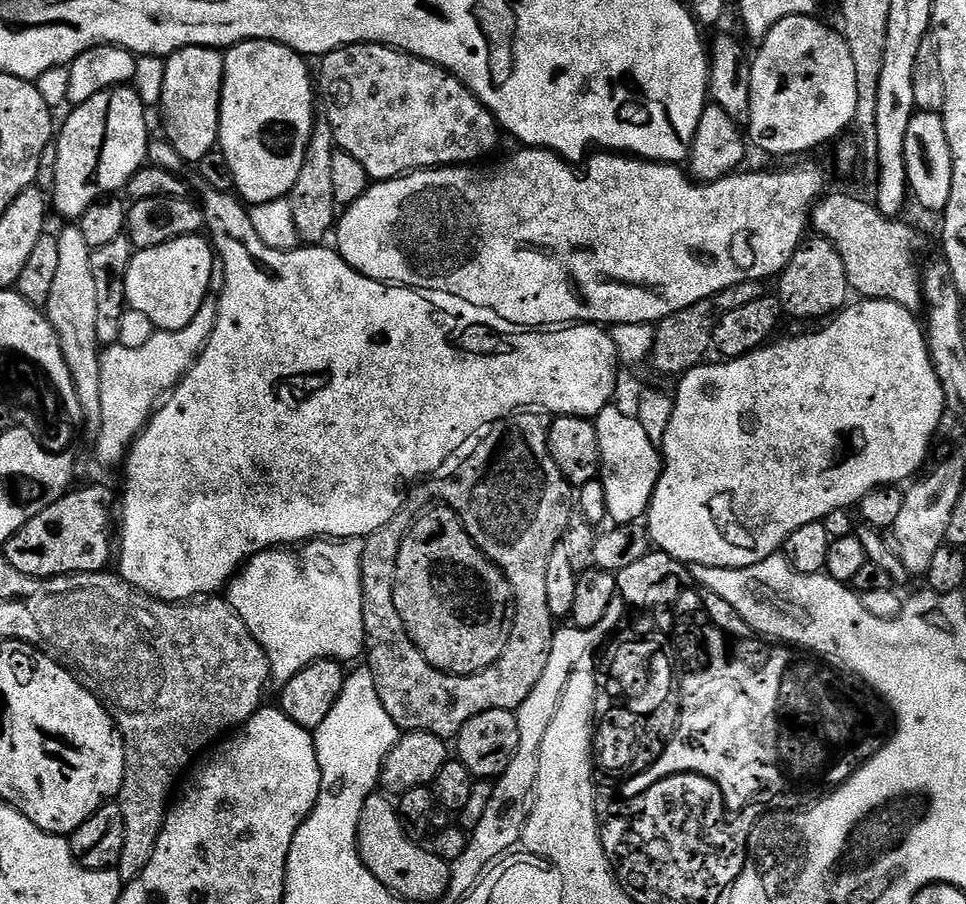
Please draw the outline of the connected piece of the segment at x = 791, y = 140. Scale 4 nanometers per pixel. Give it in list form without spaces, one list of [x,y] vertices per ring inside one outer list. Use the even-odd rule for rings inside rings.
[[[815,15],[791,16],[759,45],[752,60],[750,82],[750,118],[746,121],[746,136],[754,149],[761,148],[772,156],[792,156],[795,152],[808,152],[827,140],[835,141],[853,127],[858,106],[858,82],[854,78],[854,58],[850,58],[850,46],[843,35],[827,28]]]

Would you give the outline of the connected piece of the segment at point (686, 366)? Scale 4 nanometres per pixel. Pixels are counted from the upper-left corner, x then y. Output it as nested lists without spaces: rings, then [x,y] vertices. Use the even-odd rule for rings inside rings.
[[[747,280],[738,286],[730,286],[710,298],[702,298],[702,302],[694,302],[694,306],[686,306],[686,310],[678,310],[670,314],[655,325],[656,337],[650,364],[653,364],[662,375],[673,376],[673,378],[696,368],[707,357],[704,355],[710,352],[712,335],[721,318],[730,314],[730,310],[738,310],[738,306],[746,306],[750,302],[759,300],[765,292],[763,283]]]

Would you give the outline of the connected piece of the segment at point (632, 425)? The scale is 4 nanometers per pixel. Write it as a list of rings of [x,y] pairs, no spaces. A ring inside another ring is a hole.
[[[617,406],[603,408],[594,418],[598,430],[598,450],[600,451],[599,479],[606,490],[606,506],[608,515],[617,525],[631,524],[639,521],[648,511],[648,503],[652,501],[652,491],[656,489],[656,483],[660,477],[662,456],[658,451],[658,445],[650,442],[646,430],[642,430],[642,422],[636,419],[631,411],[623,412]]]

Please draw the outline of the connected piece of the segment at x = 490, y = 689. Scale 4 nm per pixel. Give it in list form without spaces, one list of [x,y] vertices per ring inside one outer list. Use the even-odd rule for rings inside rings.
[[[517,410],[502,417],[501,420],[494,421],[487,425],[486,431],[475,441],[477,444],[472,449],[469,447],[455,461],[457,464],[452,477],[440,484],[439,499],[459,514],[464,529],[468,531],[472,541],[480,547],[482,554],[486,554],[486,558],[494,561],[502,570],[502,574],[506,574],[516,601],[516,621],[512,623],[510,642],[506,650],[502,650],[498,662],[494,662],[486,670],[475,672],[473,676],[448,676],[445,672],[439,672],[437,668],[430,666],[430,662],[426,662],[418,646],[414,646],[414,642],[406,634],[402,618],[398,618],[398,610],[394,610],[394,570],[398,562],[398,550],[402,546],[408,527],[413,522],[413,513],[410,514],[411,511],[408,510],[399,512],[391,522],[364,540],[362,622],[366,666],[372,672],[374,686],[378,690],[378,698],[382,698],[386,714],[390,714],[397,728],[404,732],[429,732],[448,742],[459,734],[462,726],[470,722],[470,718],[486,710],[520,708],[522,702],[530,698],[530,690],[538,686],[538,678],[542,678],[546,662],[550,662],[554,618],[546,603],[546,566],[550,566],[550,554],[553,550],[561,547],[564,531],[568,525],[570,485],[566,478],[562,478],[558,466],[554,466],[554,458],[550,458],[549,423],[549,417],[536,410]]]

